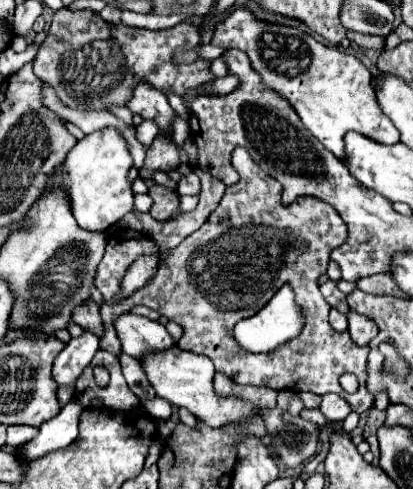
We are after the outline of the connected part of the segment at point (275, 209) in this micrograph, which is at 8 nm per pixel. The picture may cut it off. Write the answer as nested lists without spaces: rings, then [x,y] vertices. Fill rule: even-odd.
[[[242,147],[234,149],[232,165],[240,173],[240,181],[226,189],[224,199],[218,205],[218,209],[208,217],[208,221],[198,231],[188,235],[178,245],[178,249],[168,253],[166,265],[160,259],[158,275],[150,281],[150,285],[146,289],[140,289],[138,293],[134,293],[120,305],[114,303],[114,307],[112,307],[112,303],[104,303],[102,305],[104,323],[108,323],[114,315],[126,313],[134,305],[146,305],[146,307],[158,311],[160,315],[168,317],[170,321],[176,321],[184,327],[184,335],[178,341],[180,349],[210,357],[216,371],[226,373],[236,383],[262,385],[262,387],[270,387],[276,391],[282,391],[282,389],[292,389],[296,393],[308,391],[308,393],[316,393],[316,395],[338,393],[340,397],[346,397],[352,411],[362,415],[364,411],[368,411],[374,405],[374,397],[366,389],[368,351],[370,349],[368,349],[368,345],[366,347],[354,345],[348,331],[338,333],[330,327],[330,323],[328,323],[330,305],[324,301],[324,297],[316,285],[318,277],[322,273],[326,273],[326,265],[330,261],[330,251],[334,247],[342,245],[344,239],[348,237],[346,223],[336,213],[336,209],[332,209],[332,205],[328,205],[316,197],[298,197],[294,203],[284,205],[282,195],[280,195],[282,187],[278,185],[278,181],[268,177],[260,169],[260,165],[252,161],[252,157],[248,155],[246,149],[242,149]],[[282,285],[292,287],[296,303],[300,305],[300,309],[304,313],[304,327],[302,327],[300,335],[294,337],[294,341],[288,341],[286,347],[280,345],[280,349],[276,349],[272,353],[258,355],[258,353],[248,353],[246,349],[240,349],[240,345],[236,345],[236,339],[232,337],[232,329],[234,329],[236,321],[254,317]],[[342,373],[354,373],[358,377],[360,389],[354,395],[344,393],[344,389],[340,387],[338,379]]]

